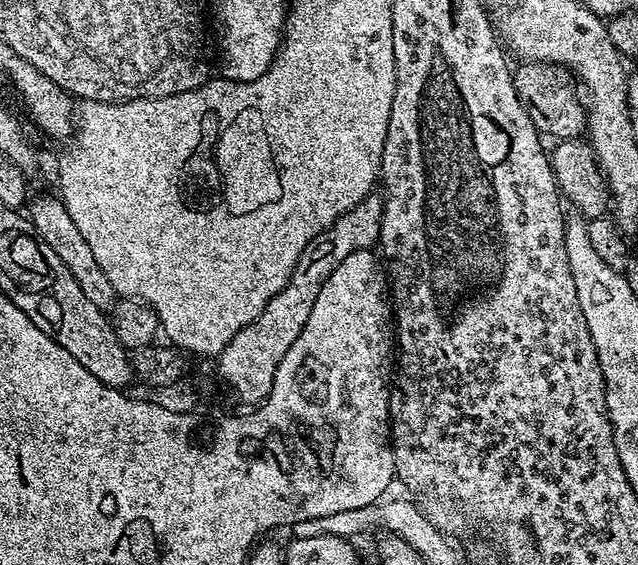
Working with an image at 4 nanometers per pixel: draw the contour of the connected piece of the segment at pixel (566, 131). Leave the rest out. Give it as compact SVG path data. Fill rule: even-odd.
M527 61L513 70L514 86L520 103L528 111L539 134L558 141L572 141L587 132L586 106L580 96L580 86L573 73L563 65L543 61Z

